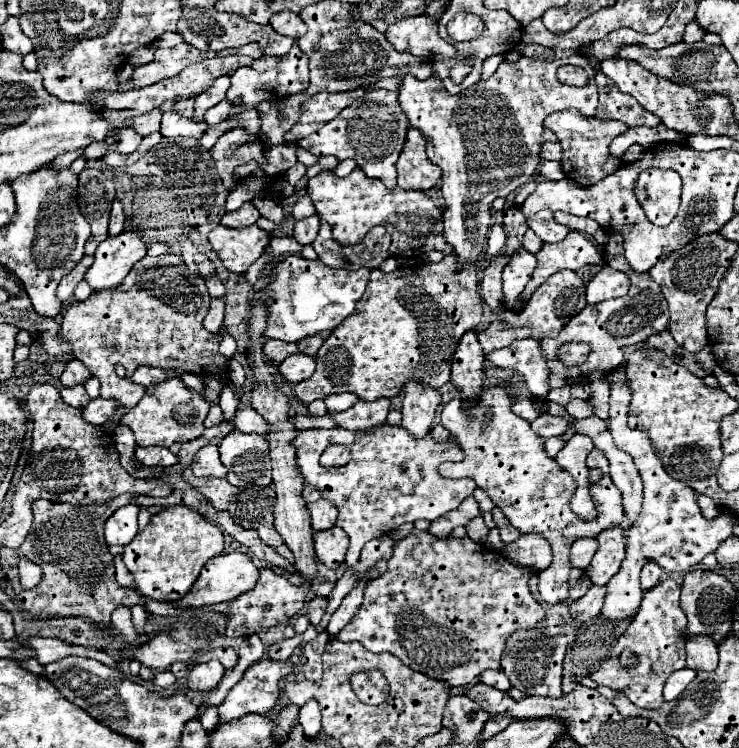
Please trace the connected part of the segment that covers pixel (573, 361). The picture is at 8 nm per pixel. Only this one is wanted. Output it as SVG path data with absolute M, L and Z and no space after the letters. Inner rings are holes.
M572 342L572 344L560 346L560 350L558 350L558 360L562 360L562 362L568 364L568 366L576 366L576 364L582 364L588 354L590 354L590 346L588 346L588 344Z

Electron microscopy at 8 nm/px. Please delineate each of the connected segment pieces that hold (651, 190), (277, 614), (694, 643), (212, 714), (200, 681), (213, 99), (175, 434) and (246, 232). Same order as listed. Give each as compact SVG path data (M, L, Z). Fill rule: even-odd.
M649 168L636 180L636 198L654 225L667 225L676 216L681 200L682 182L673 170Z
M258 564L260 576L258 582L252 590L240 594L226 610L226 636L228 638L238 638L238 636L250 636L250 634L260 634L266 628L272 628L276 624L286 624L294 614L298 614L304 608L306 600L306 590L302 586L294 586L288 582L286 576L278 574L272 566Z
M708 636L690 638L686 642L686 666L700 672L712 672L718 666L718 646Z
M204 708L202 716L200 716L200 724L204 726L206 732L210 732L212 728L220 726L220 716L218 716L218 708Z
M210 660L210 662L204 662L204 664L198 664L190 670L188 674L188 680L186 680L186 686L190 690L198 690L198 692L206 692L206 690L212 690L218 686L218 682L222 680L224 676L224 666L218 662L218 660Z
M220 78L220 80L214 82L214 86L210 86L206 92L202 92L202 94L196 98L196 114L194 114L192 120L202 122L202 120L204 120L204 118L202 118L204 112L226 98L228 88L230 88L230 78Z
M168 378L164 380L162 384L154 384L154 386L148 386L146 388L146 394L142 396L142 400L138 402L138 406L134 406L122 420L120 424L128 426L132 432L134 432L134 438L136 438L136 444L138 446L172 446L174 442L190 442L190 440L196 440L198 436L202 436L204 432L204 418L210 410L210 404L198 394L194 392L192 388L186 388L186 384L180 380L180 378Z
M256 224L246 228L216 226L208 238L224 266L236 274L244 274L270 242L268 232L260 230Z

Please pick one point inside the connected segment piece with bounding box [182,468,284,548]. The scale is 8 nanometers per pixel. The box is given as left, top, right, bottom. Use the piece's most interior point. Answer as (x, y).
(252, 507)

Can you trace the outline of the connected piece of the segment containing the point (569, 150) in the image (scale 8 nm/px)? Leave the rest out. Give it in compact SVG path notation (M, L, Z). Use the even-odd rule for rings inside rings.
M564 110L564 112L556 112L550 114L544 120L544 126L548 130L552 130L558 138L558 142L562 144L562 170L566 174L566 178L574 180L580 186L592 186L598 180L606 178L608 174L616 172L620 168L620 160L614 158L610 154L610 142L612 138L616 138L618 134L626 132L628 126L624 122L604 122L598 118L586 118L576 110Z

